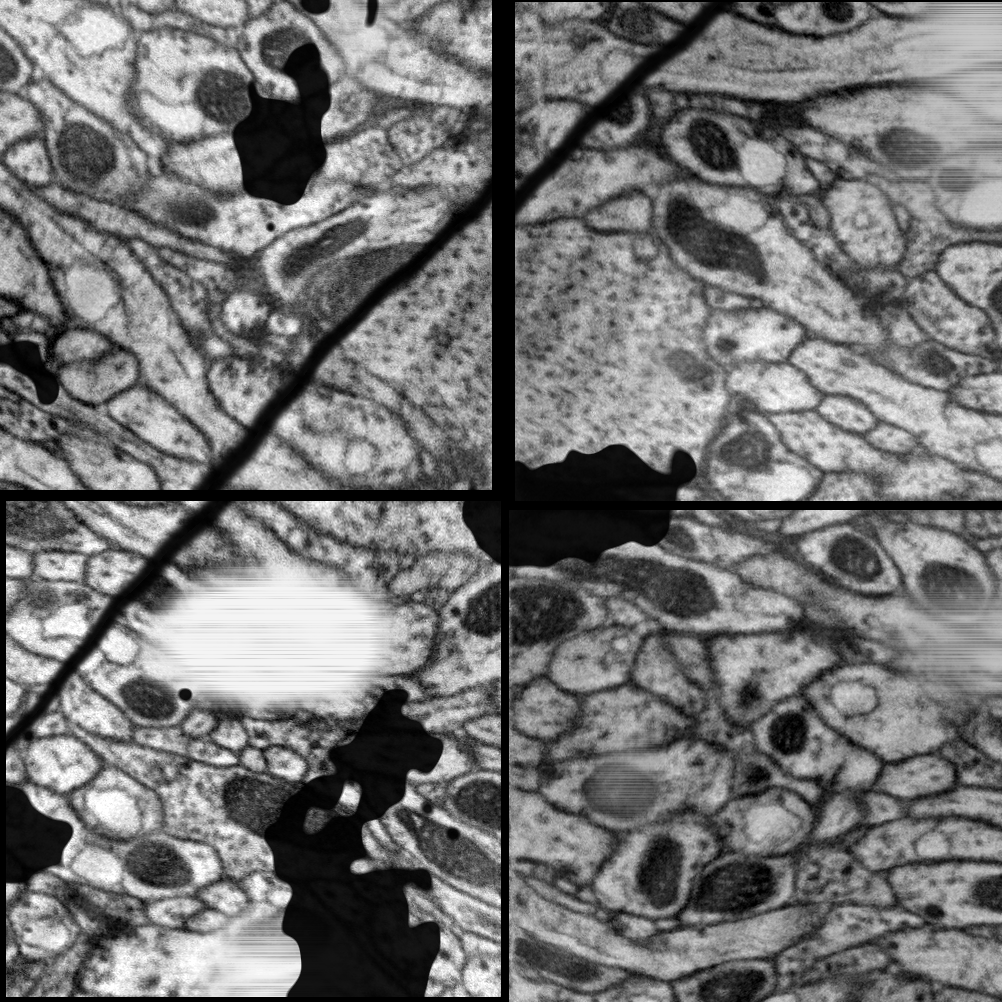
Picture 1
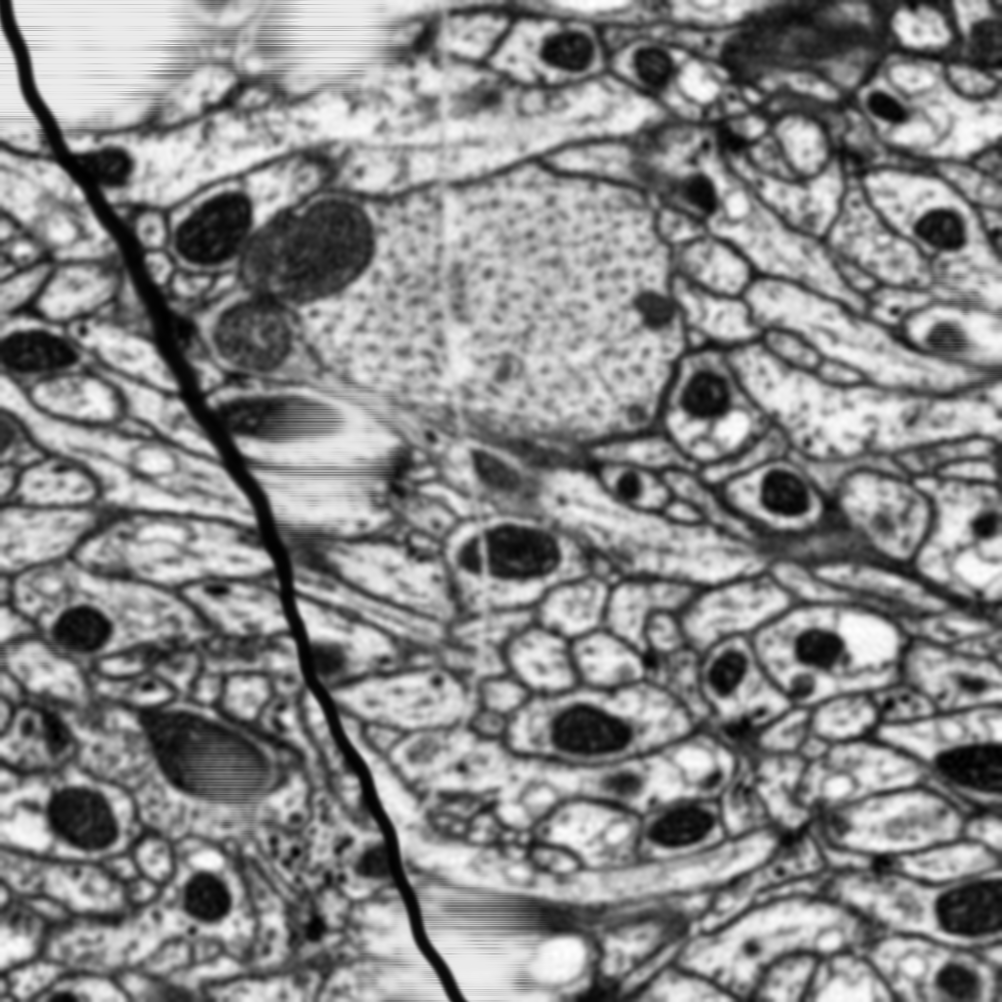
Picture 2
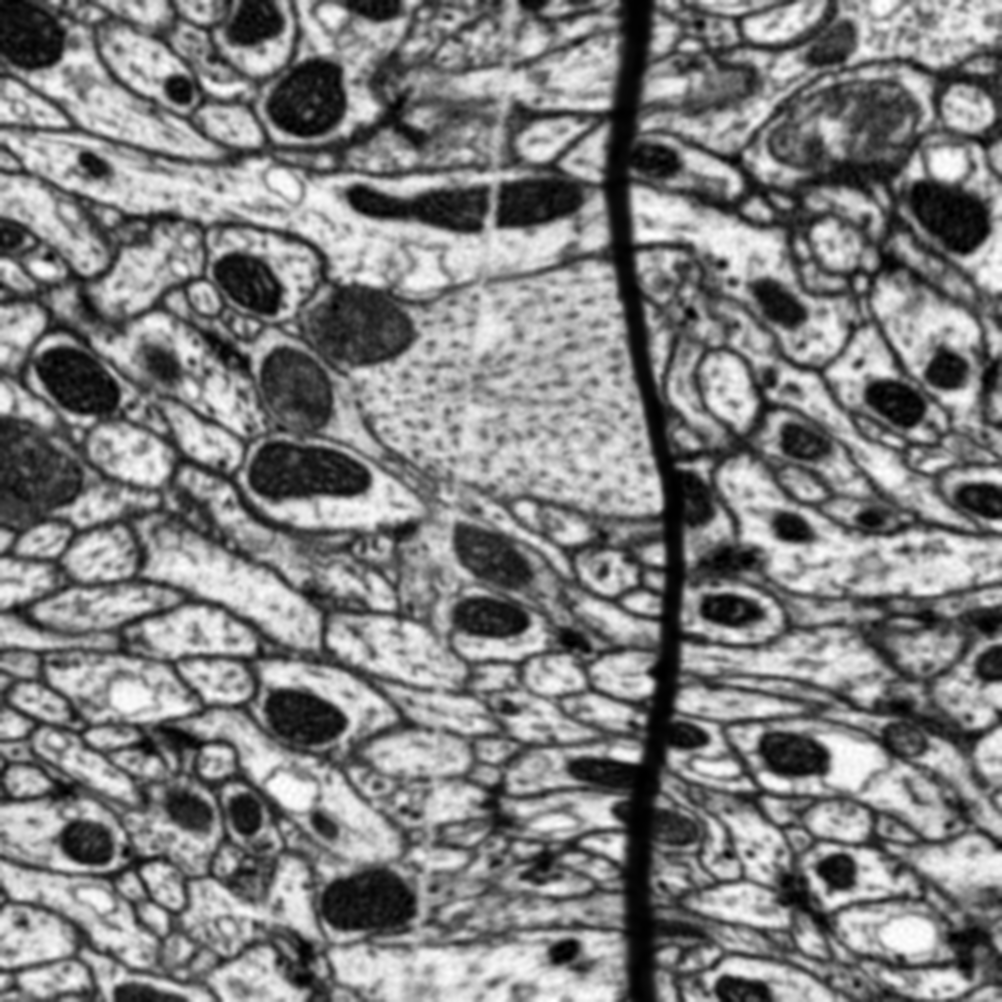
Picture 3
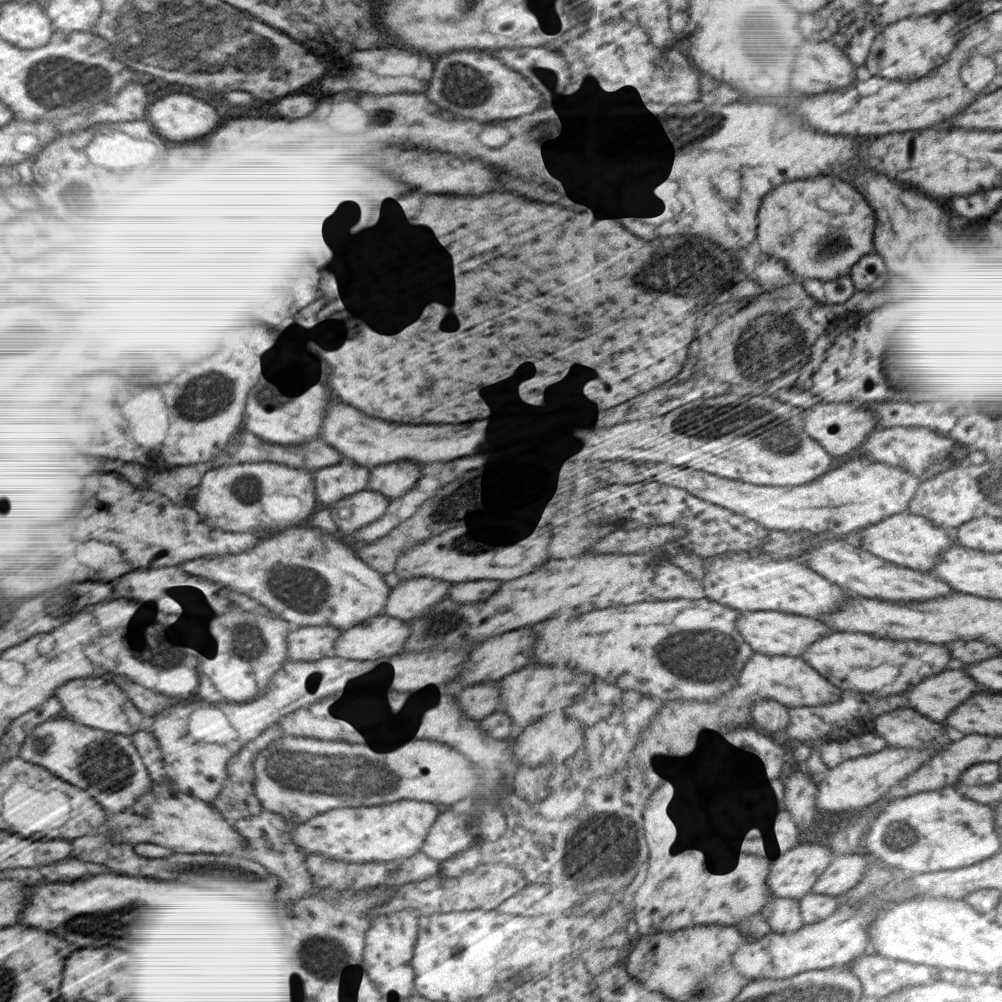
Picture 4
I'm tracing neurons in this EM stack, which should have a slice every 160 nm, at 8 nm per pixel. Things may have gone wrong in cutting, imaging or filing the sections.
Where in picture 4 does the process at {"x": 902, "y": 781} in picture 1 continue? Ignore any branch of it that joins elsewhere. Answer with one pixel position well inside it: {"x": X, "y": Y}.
{"x": 97, "y": 703}

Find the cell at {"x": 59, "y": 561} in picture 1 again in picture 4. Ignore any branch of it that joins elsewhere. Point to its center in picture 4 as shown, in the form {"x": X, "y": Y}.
{"x": 985, "y": 534}

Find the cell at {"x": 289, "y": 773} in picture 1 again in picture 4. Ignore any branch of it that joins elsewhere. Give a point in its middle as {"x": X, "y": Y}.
{"x": 770, "y": 716}

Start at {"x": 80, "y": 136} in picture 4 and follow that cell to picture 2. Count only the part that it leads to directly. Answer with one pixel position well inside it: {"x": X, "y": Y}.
{"x": 925, "y": 208}

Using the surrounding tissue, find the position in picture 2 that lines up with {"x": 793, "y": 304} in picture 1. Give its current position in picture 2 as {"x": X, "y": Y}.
{"x": 735, "y": 236}

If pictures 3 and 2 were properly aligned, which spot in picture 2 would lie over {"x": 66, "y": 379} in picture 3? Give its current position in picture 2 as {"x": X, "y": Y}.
{"x": 23, "y": 353}

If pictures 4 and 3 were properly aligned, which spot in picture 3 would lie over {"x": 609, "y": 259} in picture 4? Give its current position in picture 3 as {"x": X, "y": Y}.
{"x": 458, "y": 326}

